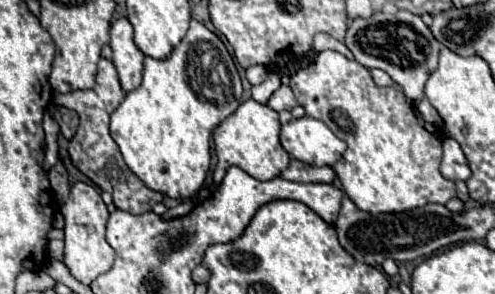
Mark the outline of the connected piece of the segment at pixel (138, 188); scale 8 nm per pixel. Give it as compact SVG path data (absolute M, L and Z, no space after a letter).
M101 58L99 70L97 70L97 82L93 88L73 90L67 94L55 94L53 100L55 104L67 106L79 114L77 134L69 142L69 154L71 154L73 164L95 184L111 186L113 202L119 210L125 210L129 214L143 214L143 212L149 212L157 202L161 202L163 196L159 192L145 188L145 184L127 168L115 140L109 136L109 118L117 110L117 104L121 104L123 98L125 98L125 92L121 90L113 62Z

